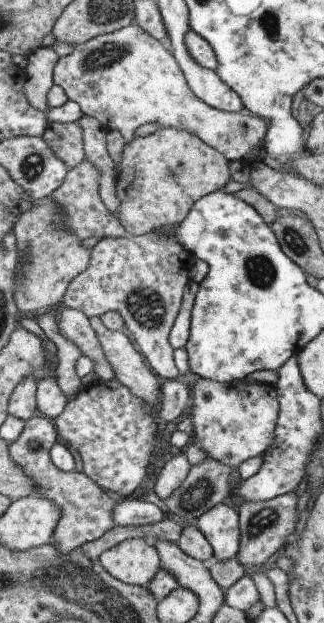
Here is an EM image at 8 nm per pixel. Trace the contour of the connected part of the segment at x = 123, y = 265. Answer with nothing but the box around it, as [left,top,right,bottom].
[61,223,194,384]

